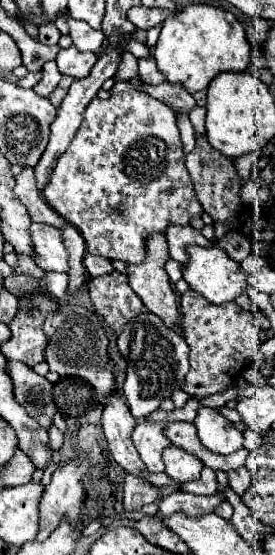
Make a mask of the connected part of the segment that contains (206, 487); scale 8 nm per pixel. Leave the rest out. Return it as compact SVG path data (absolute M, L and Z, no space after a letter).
M205 467L201 471L201 477L193 483L185 483L181 485L181 491L187 491L187 493L195 493L195 495L213 495L217 493L217 477L215 477L215 471Z

